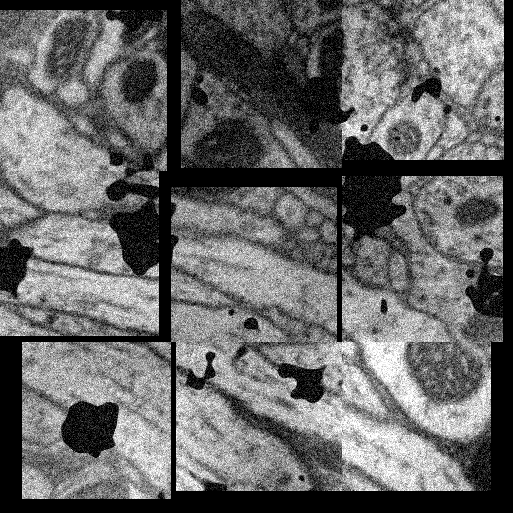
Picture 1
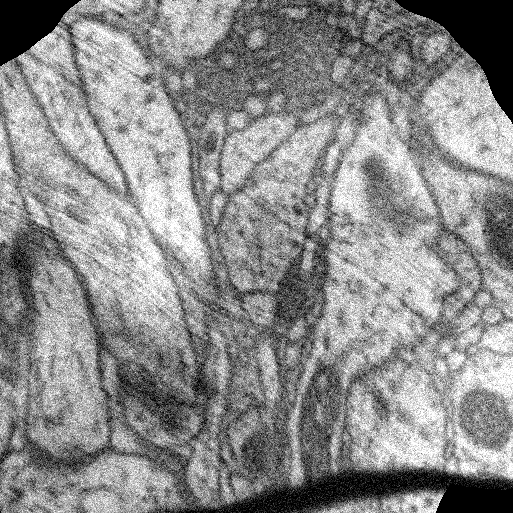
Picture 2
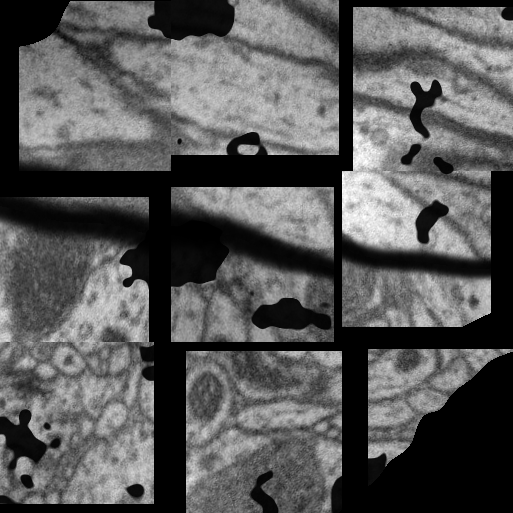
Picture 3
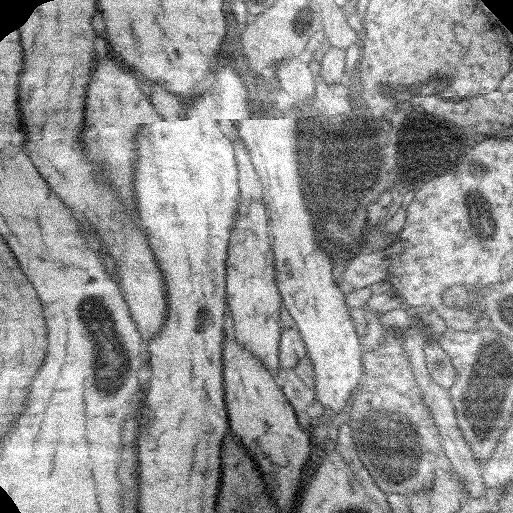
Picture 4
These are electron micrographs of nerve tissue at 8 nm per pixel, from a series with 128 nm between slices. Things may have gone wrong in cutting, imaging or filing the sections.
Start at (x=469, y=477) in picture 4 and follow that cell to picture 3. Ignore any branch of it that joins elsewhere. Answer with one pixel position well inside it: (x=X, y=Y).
(x=330, y=355)

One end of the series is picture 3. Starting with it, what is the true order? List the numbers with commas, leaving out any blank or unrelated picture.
3, 4, 1, 2

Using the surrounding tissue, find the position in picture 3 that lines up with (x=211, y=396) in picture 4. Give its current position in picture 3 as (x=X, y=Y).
(x=370, y=166)

